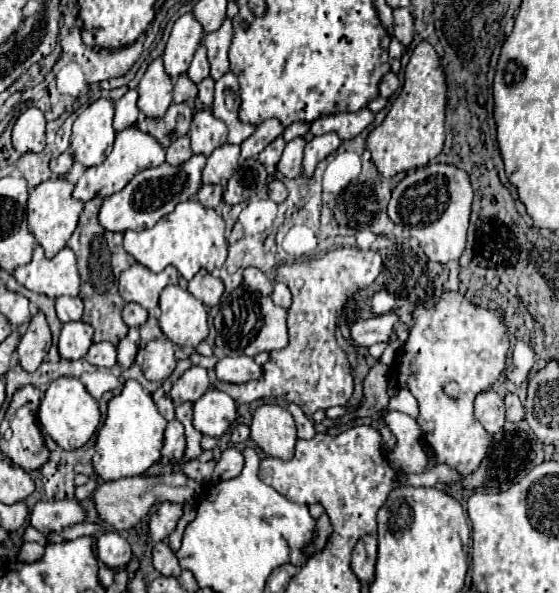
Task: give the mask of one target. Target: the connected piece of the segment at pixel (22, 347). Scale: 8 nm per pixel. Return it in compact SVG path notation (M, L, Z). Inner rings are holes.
M39 312L37 316L31 318L29 328L23 334L21 344L17 348L19 366L27 372L35 372L41 366L41 362L45 360L49 346L51 346L51 332L49 332L45 316Z

